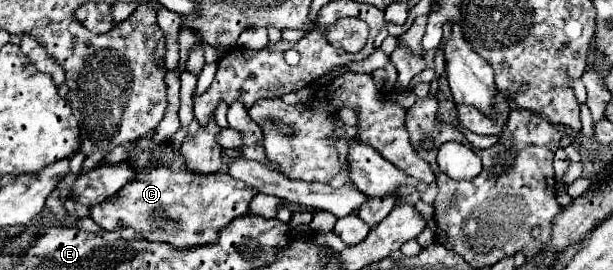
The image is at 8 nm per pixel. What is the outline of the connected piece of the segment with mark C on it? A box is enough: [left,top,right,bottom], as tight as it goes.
[90,130,258,250]

